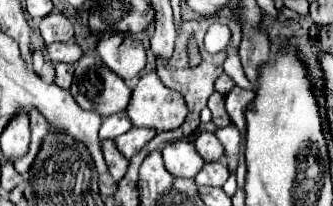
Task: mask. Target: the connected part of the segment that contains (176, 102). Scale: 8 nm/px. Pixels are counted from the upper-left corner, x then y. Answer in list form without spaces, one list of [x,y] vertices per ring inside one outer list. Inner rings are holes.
[[[151,71],[133,89],[127,115],[135,127],[175,131],[187,117],[187,105],[177,91],[163,87],[157,73]]]

